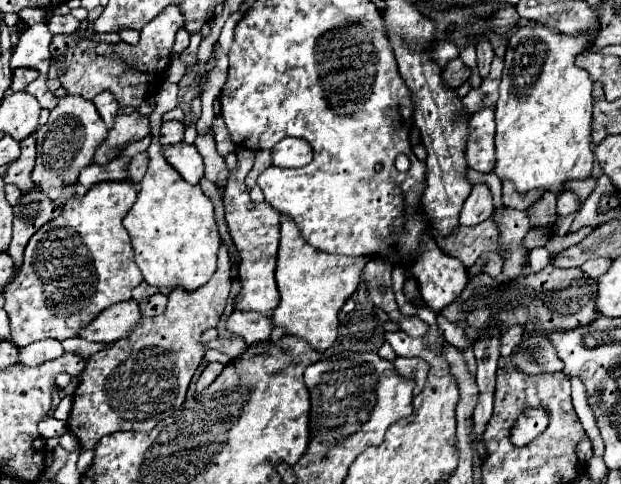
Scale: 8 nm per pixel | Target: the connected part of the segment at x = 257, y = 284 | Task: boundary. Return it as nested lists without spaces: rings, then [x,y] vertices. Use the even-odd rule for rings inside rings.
[[[237,149],[239,151],[239,167],[229,177],[227,187],[223,191],[225,201],[225,219],[229,225],[229,233],[237,245],[241,255],[239,263],[239,283],[241,293],[235,297],[233,307],[239,311],[255,311],[261,315],[271,313],[279,305],[279,291],[275,285],[275,259],[279,247],[279,217],[277,211],[269,203],[253,203],[249,199],[249,189],[245,185],[245,175],[253,167],[253,151]]]

